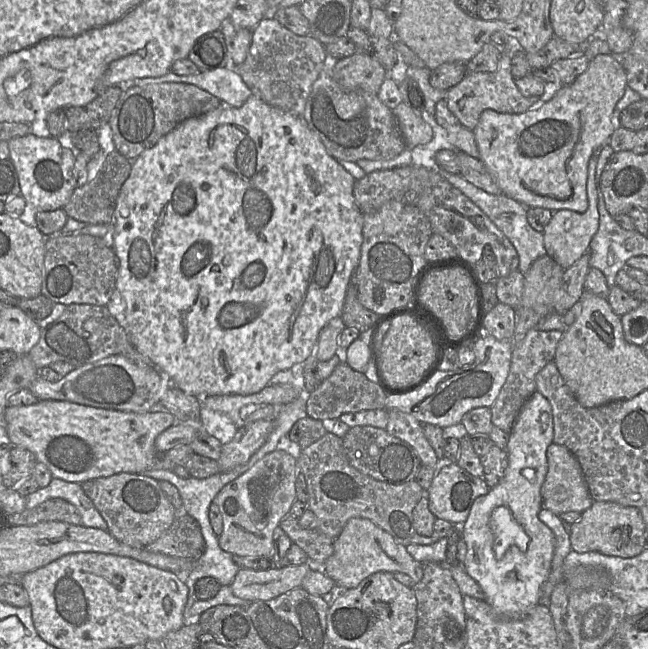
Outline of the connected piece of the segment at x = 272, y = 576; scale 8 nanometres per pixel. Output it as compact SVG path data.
M310 561L297 566L269 568L263 571L240 569L230 586L234 595L241 599L250 602L270 600L301 587L303 578L310 570Z

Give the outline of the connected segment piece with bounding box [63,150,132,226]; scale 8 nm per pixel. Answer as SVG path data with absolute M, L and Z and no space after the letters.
M118 151L107 154L100 169L89 175L89 181L74 189L69 202L63 207L67 216L90 225L111 226L119 192L130 175L131 169L132 160L127 159Z

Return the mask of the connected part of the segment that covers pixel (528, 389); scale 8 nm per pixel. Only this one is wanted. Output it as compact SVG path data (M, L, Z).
M532 328L521 342L514 345L507 379L491 406L491 420L494 426L508 433L511 431L523 404L536 391L536 375L545 365L554 361L562 336L563 332L560 330L540 331Z

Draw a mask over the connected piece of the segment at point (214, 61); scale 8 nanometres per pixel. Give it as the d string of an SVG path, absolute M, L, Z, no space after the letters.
M220 29L200 37L187 58L196 64L201 71L225 67L229 59L229 51Z

